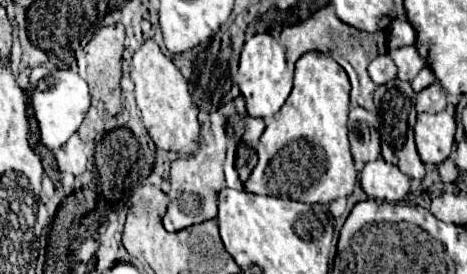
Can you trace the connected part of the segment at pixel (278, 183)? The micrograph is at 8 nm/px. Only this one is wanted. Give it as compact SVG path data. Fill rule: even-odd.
M307 52L295 64L295 86L285 102L285 108L273 116L273 122L265 128L261 136L261 144L257 148L259 162L245 182L245 190L253 194L267 194L307 202L307 204L329 204L337 198L345 198L353 192L357 182L357 172L353 168L350 143L348 138L348 115L350 105L351 84L347 72L327 54Z

